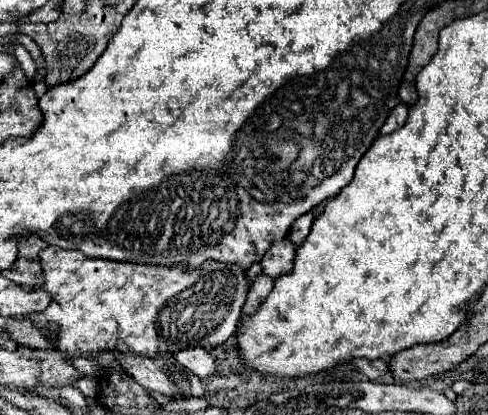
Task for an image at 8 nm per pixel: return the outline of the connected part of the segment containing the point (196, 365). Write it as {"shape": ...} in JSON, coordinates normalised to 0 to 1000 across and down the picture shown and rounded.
{"shape":[[[373,841],[373,851],[361,851],[357,865],[393,899],[402,899],[410,913],[430,908],[443,894],[443,875],[422,841]]]}

